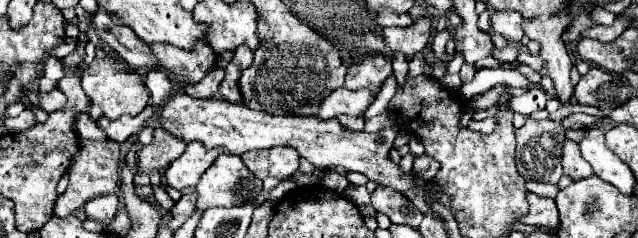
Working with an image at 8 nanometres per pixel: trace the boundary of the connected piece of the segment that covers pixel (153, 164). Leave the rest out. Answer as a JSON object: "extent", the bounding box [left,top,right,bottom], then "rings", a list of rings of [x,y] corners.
{"extent":[134,128,186,186],"rings":[[[156,128],[154,140],[148,146],[142,146],[140,150],[138,172],[134,174],[134,186],[148,186],[150,174],[154,170],[164,170],[184,152],[184,148],[186,144],[182,140],[176,140],[176,136],[170,136],[162,128]]]}

